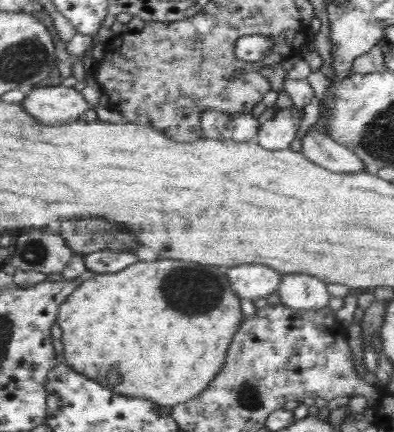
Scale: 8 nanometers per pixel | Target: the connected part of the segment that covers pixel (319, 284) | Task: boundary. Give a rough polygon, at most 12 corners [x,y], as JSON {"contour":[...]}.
{"contour":[[286,274],[277,294],[290,309],[324,309],[331,296],[310,274]]}

